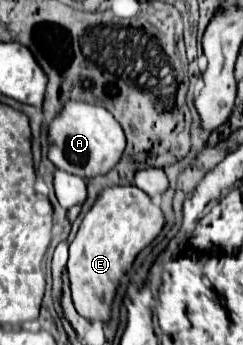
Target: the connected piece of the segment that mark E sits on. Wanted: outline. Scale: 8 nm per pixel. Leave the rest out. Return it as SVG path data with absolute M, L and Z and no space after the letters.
M136 186L104 188L96 204L84 216L76 238L70 242L68 278L72 284L72 300L80 316L86 320L108 322L116 288L134 264L140 250L144 250L164 228L164 214L160 206L152 204L150 196Z

